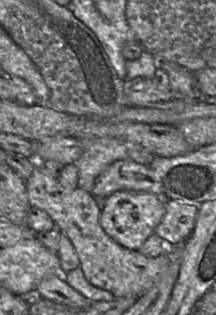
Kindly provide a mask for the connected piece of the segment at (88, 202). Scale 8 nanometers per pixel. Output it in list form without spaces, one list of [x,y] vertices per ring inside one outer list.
[[[36,162],[25,186],[31,206],[48,213],[61,233],[69,238],[80,259],[80,267],[92,285],[109,291],[116,297],[140,297],[155,285],[167,269],[168,253],[151,258],[138,250],[130,250],[118,244],[100,225],[101,201],[79,187],[64,188],[59,179],[50,175],[41,163]]]

